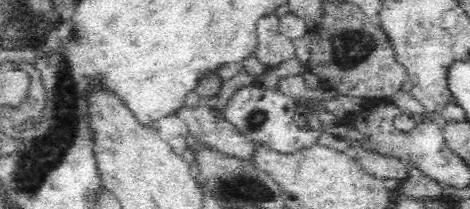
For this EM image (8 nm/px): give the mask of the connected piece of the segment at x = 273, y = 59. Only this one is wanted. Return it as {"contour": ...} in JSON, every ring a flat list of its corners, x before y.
{"contour":[[263,17,257,25,258,49,255,56,267,68,279,68,281,62,295,57,293,39,280,34,280,18]]}

